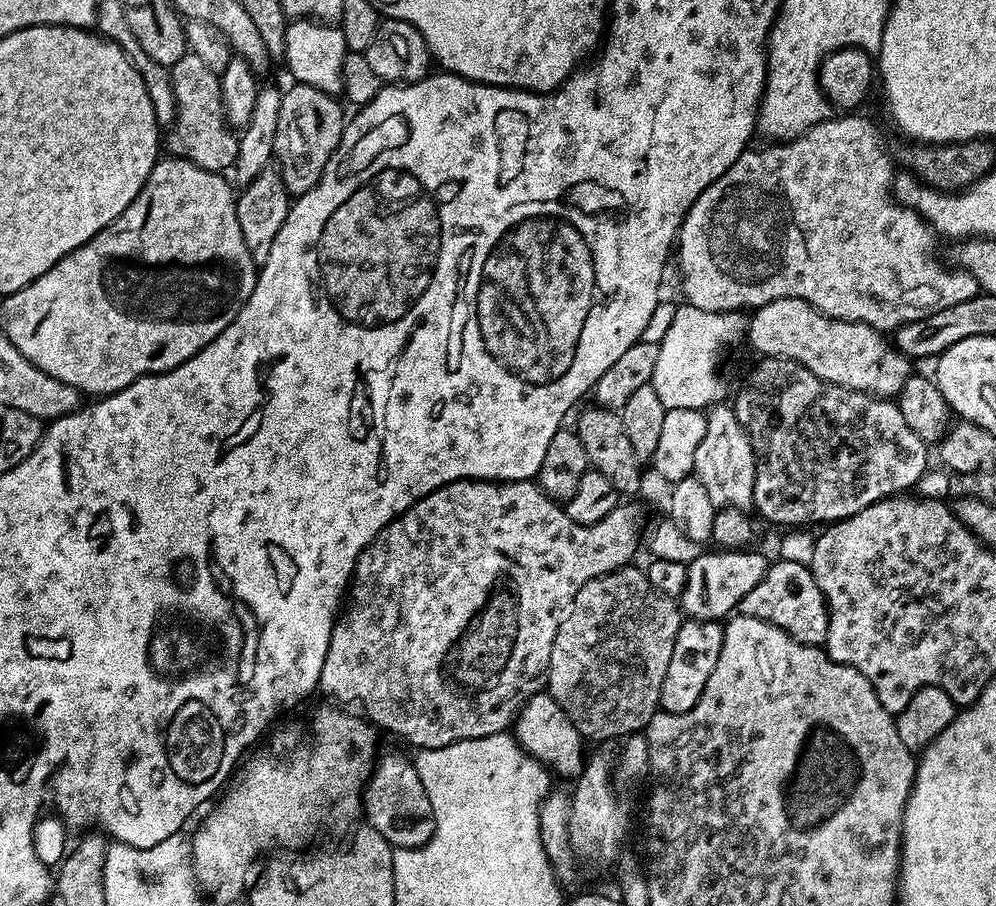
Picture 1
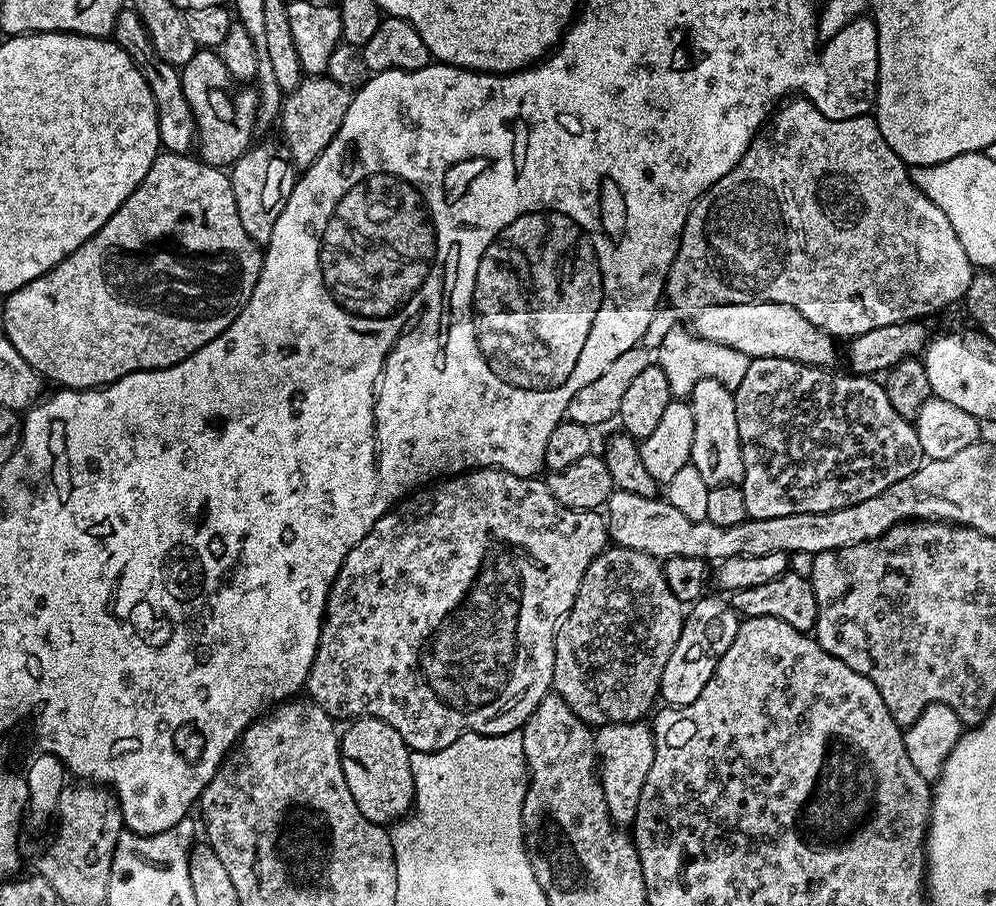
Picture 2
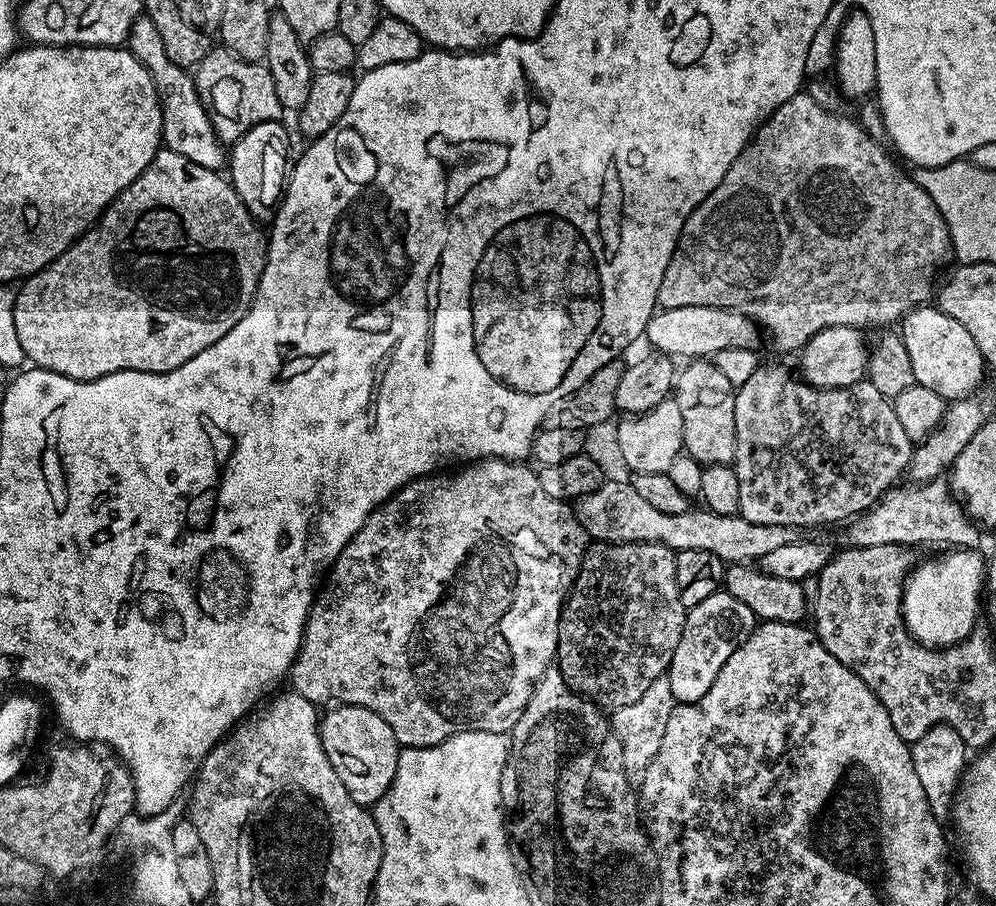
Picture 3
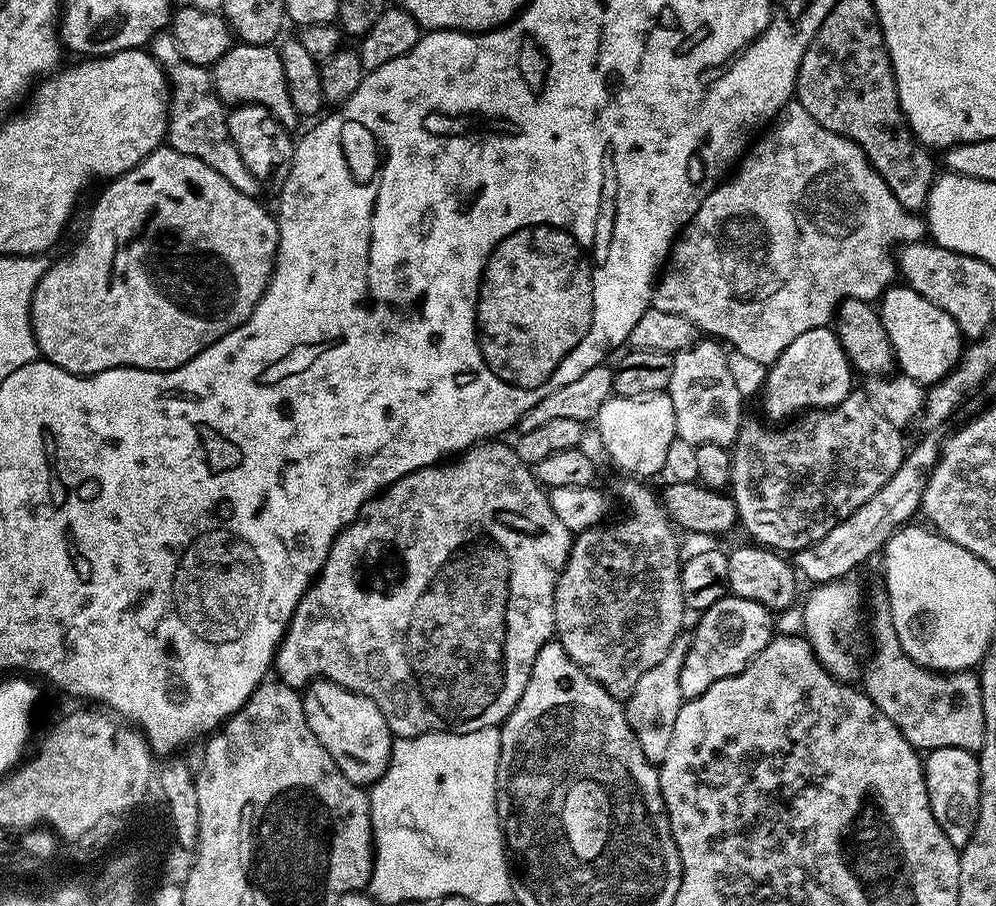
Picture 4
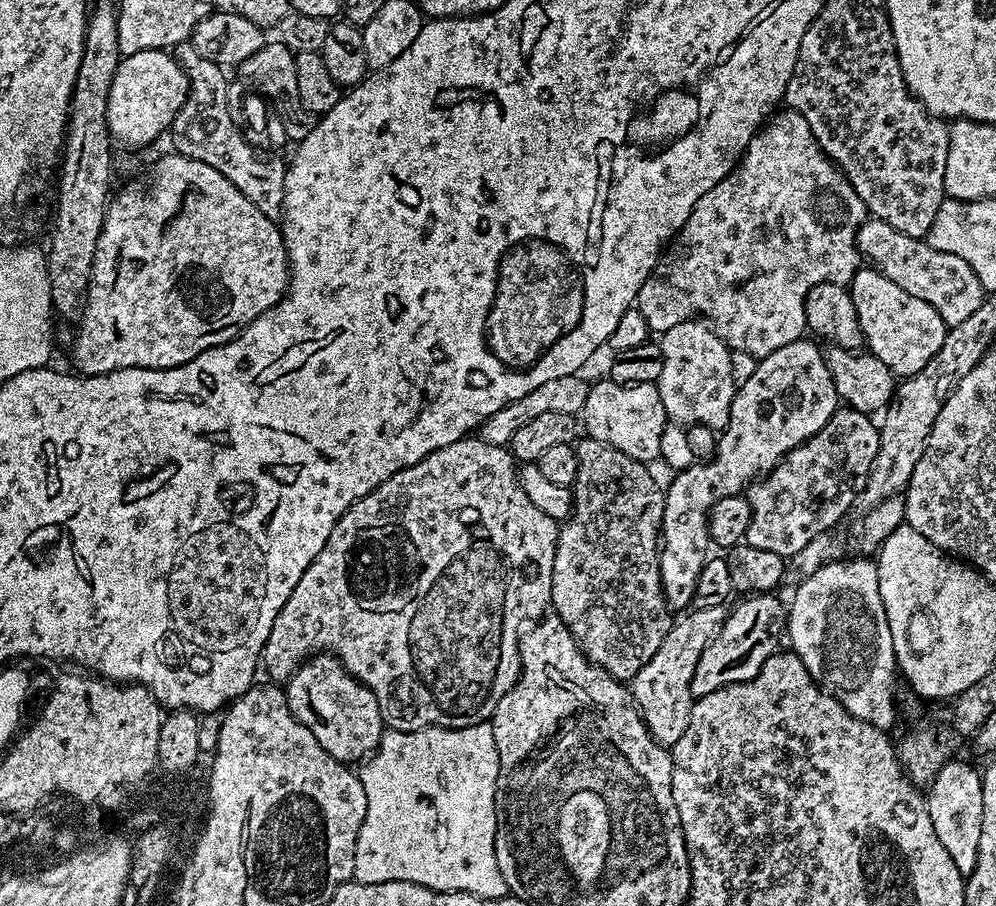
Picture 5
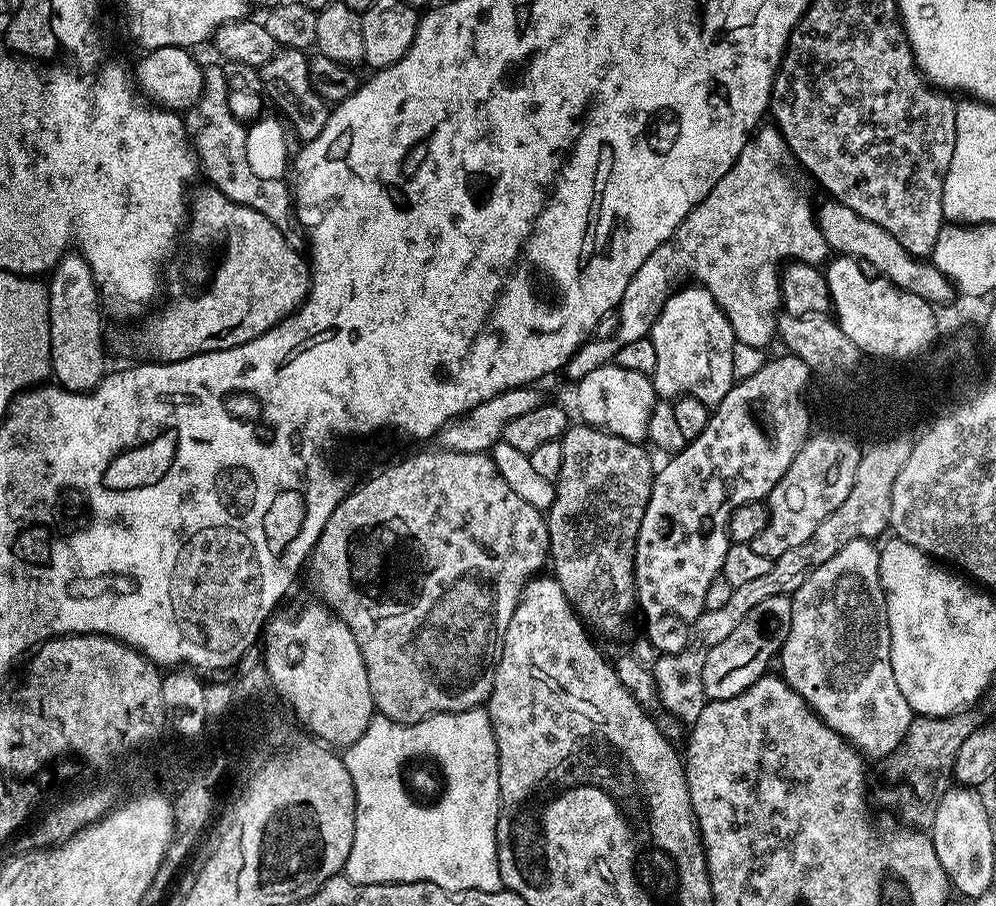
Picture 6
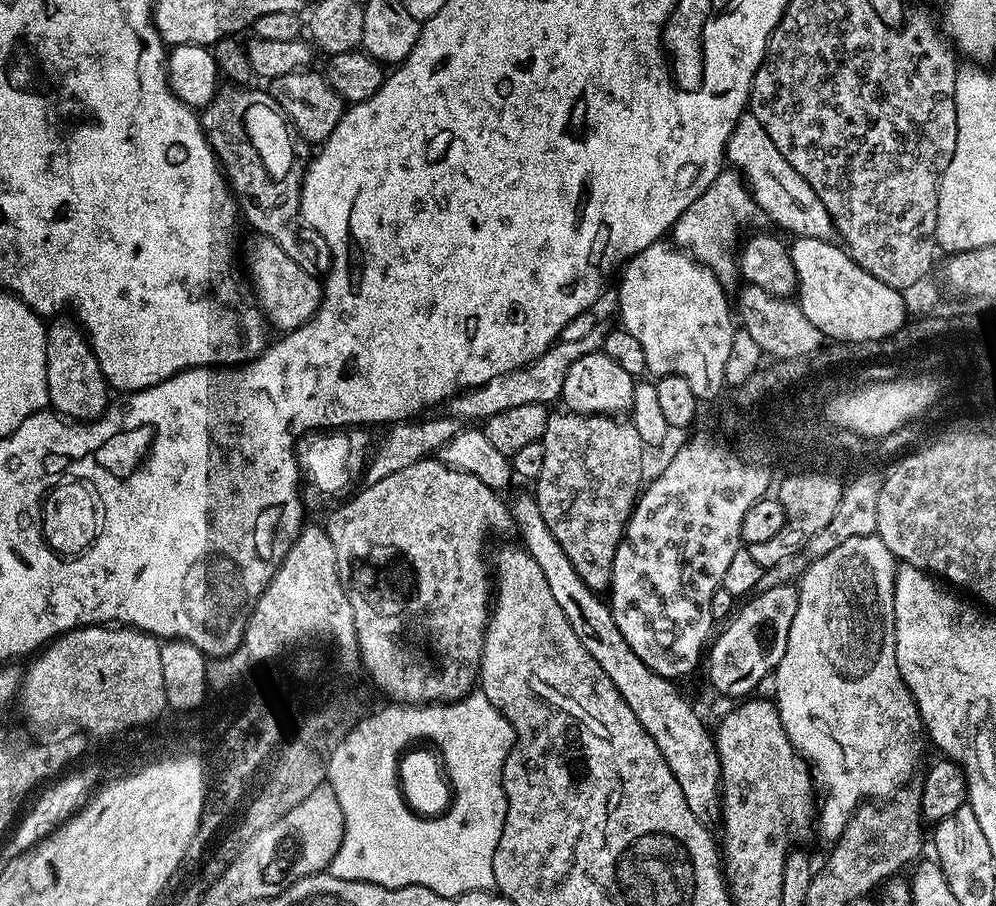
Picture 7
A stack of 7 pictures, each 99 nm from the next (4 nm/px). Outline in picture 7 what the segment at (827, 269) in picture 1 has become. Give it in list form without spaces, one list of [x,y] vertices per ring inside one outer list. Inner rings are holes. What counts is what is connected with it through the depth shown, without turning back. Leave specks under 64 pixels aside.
[[[722,170],[714,182],[710,182],[707,190],[678,218],[672,227],[670,240],[676,247],[684,249],[693,260],[705,264],[725,289],[732,290],[732,287],[737,287],[736,280],[741,279],[738,267],[738,245],[742,240],[740,231],[748,227],[751,229],[751,224],[761,216],[760,207],[744,183],[744,177],[735,170]],[[596,327],[587,334],[581,340],[574,341],[557,341],[555,344],[548,348],[543,355],[538,359],[529,363],[526,367],[519,368],[516,371],[507,372],[506,375],[498,375],[496,378],[492,378],[490,382],[484,383],[478,388],[469,389],[467,392],[460,393],[457,396],[453,396],[451,400],[447,401],[446,410],[452,419],[466,420],[470,419],[470,422],[474,418],[478,420],[485,420],[489,416],[501,412],[504,409],[510,409],[513,406],[524,406],[526,404],[543,404],[545,406],[551,405],[550,402],[556,401],[561,397],[562,386],[565,384],[566,372],[570,365],[573,365],[578,358],[582,358],[586,354],[601,351],[605,342],[605,331]]]

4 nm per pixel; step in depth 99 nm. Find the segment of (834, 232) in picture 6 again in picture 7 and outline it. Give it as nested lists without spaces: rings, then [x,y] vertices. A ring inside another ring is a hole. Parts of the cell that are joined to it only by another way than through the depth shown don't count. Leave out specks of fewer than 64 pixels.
[[[745,114],[738,118],[734,130],[728,139],[728,151],[726,160],[735,171],[744,177],[752,197],[756,199],[756,205],[760,207],[765,217],[769,216],[780,228],[793,232],[793,237],[818,238],[819,240],[832,240],[834,225],[826,206],[822,206],[822,198],[814,194],[810,182],[782,158],[782,150],[770,142],[770,134],[762,130],[762,122],[751,114]]]

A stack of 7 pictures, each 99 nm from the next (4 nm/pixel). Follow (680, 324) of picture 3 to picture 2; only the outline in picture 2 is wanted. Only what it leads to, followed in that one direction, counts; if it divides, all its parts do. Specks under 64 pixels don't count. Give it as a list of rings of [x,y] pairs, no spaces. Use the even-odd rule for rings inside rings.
[[[719,304],[696,309],[691,317],[690,328],[702,340],[709,340],[722,346],[730,346],[730,350],[738,350],[741,357],[757,360],[758,358],[786,358],[799,364],[809,364],[815,368],[828,368],[836,360],[837,341],[829,332],[814,326],[814,322],[806,322],[798,310],[785,304]]]

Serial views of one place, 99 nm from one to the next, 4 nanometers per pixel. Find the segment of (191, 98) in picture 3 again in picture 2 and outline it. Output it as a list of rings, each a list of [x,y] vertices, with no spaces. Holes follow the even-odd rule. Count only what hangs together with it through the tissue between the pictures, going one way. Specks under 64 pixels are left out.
[[[125,8],[120,12],[112,36],[116,44],[126,49],[132,60],[139,66],[140,73],[150,86],[150,94],[154,94],[161,149],[166,152],[187,153],[193,147],[196,138],[196,123],[194,114],[190,110],[190,102],[186,102],[186,94],[182,94],[180,69],[157,59],[145,27],[142,26],[141,20],[132,8]]]

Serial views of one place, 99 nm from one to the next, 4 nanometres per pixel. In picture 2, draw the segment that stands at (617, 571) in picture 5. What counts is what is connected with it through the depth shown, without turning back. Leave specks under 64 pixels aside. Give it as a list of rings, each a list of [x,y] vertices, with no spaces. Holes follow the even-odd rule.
[[[605,548],[594,562],[590,562],[586,574],[582,574],[582,586],[578,586],[574,606],[556,629],[552,675],[555,695],[561,696],[566,706],[590,726],[643,721],[644,715],[653,711],[652,703],[657,703],[662,670],[666,670],[666,662],[670,654],[674,654],[674,646],[678,646],[685,615],[685,605],[667,585],[661,561],[642,550]]]

